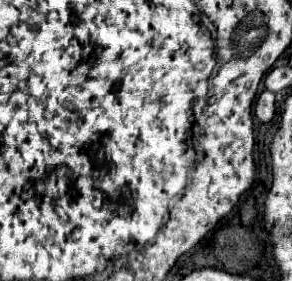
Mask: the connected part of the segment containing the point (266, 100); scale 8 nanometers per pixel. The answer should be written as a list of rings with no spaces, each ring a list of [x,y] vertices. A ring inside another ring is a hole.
[[[262,90],[258,100],[256,100],[256,106],[254,106],[254,114],[260,122],[272,122],[274,114],[276,114],[276,96],[268,90]]]

